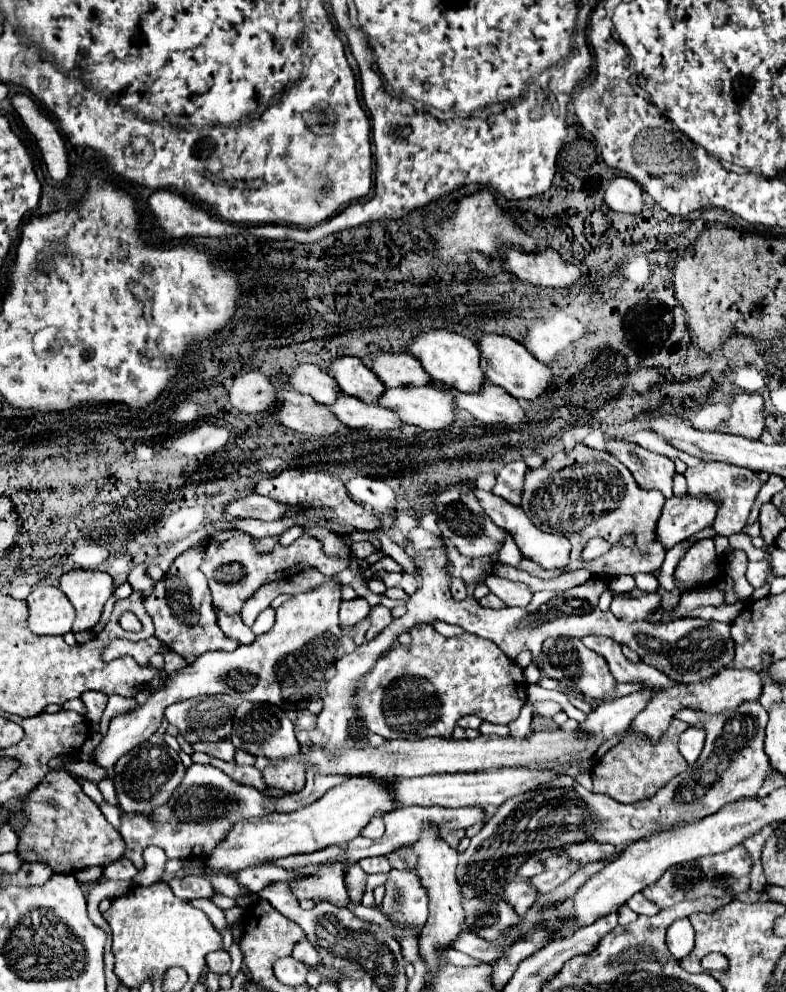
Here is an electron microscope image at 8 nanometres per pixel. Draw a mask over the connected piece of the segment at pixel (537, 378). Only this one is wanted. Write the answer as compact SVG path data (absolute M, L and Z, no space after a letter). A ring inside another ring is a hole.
M488 333L478 341L478 351L480 351L480 365L486 375L486 381L502 387L516 399L536 399L552 381L550 369L538 359L534 359L526 351L526 347L514 341L512 337Z

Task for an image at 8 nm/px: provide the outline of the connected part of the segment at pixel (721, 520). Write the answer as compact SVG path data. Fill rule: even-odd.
M700 461L696 467L688 467L684 471L684 477L688 479L688 493L690 495L708 493L710 497L718 499L720 511L718 511L718 519L714 523L714 529L716 529L718 535L730 537L734 533L740 533L742 527L746 525L752 503L754 503L760 487L768 481L770 475L754 473L750 469L736 467L736 465L726 465L726 463L718 463L718 461Z

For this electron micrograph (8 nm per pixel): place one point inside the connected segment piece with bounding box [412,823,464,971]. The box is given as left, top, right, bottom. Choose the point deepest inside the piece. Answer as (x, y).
(436, 866)

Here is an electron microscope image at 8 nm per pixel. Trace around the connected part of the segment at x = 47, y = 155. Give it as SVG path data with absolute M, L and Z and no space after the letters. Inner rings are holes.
M14 95L12 105L18 111L18 115L22 117L24 125L36 137L52 179L58 183L66 181L66 177L70 173L68 149L66 149L66 141L64 141L60 129L56 127L56 123L46 115L46 111L38 103L34 103L26 95Z

